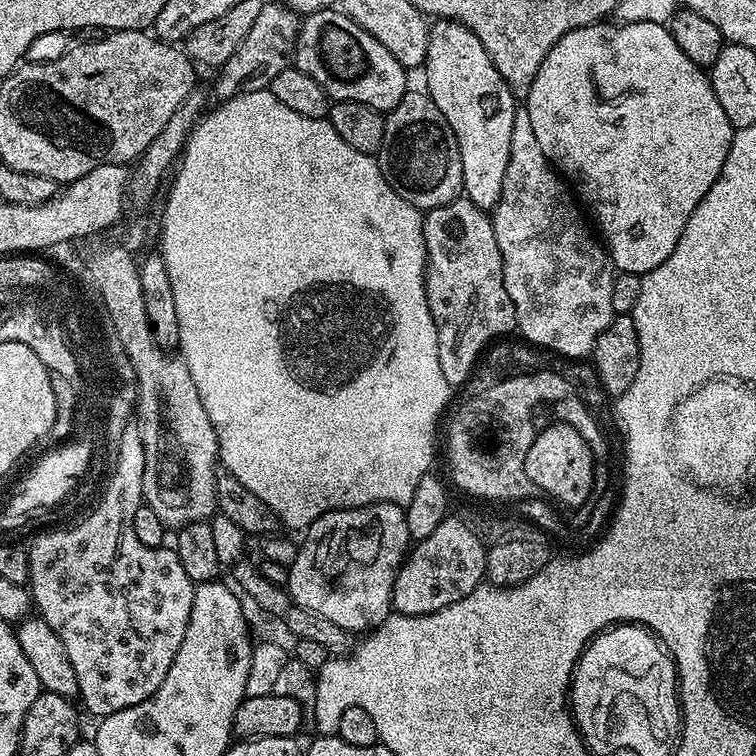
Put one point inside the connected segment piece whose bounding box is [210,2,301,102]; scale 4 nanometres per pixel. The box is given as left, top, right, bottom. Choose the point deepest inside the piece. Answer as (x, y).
(270, 46)

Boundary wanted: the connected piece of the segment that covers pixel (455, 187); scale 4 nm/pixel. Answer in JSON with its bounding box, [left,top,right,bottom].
[378,91,464,210]

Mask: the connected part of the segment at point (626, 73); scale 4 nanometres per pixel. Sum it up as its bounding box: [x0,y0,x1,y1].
[526,22,734,277]

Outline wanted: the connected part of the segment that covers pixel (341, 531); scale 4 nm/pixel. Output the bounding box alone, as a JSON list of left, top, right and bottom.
[286,504,410,634]

